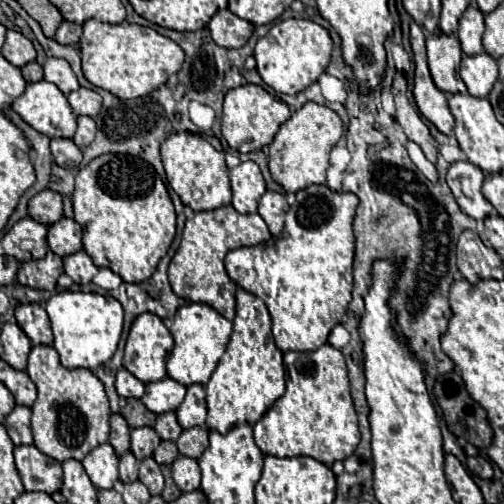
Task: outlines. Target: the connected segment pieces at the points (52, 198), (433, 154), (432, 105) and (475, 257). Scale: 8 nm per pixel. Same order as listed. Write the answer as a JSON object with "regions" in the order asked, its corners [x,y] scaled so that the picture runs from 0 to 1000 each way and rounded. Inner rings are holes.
{"regions":[[[[89,375],[62,391],[58,399],[58,431],[85,442],[85,446],[105,446],[125,431],[125,407],[121,407],[121,387],[113,379]]],[[[780,169],[780,188],[784,188],[784,212],[788,212],[788,244],[796,248],[796,256],[804,260],[808,276],[815,276],[819,284],[827,284],[843,312],[867,327],[867,296],[863,296],[863,276],[855,272],[847,248],[839,244],[839,236],[831,232],[831,224],[819,216],[819,208],[812,204],[808,188],[804,188],[804,169]]],[[[823,42],[815,46],[815,97],[823,117],[823,173],[819,188],[831,220],[883,268],[899,264],[903,232],[891,220],[887,192],[855,157],[847,133],[847,97],[843,97],[843,62]]],[[[942,458],[915,462],[907,482],[907,530],[938,565],[946,565],[946,558],[998,554],[994,510],[974,490],[962,490]]]]}

